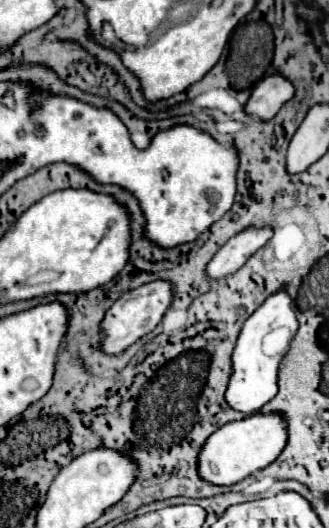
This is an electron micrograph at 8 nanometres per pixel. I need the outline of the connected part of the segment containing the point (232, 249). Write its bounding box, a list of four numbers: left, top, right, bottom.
[206,227,272,281]

